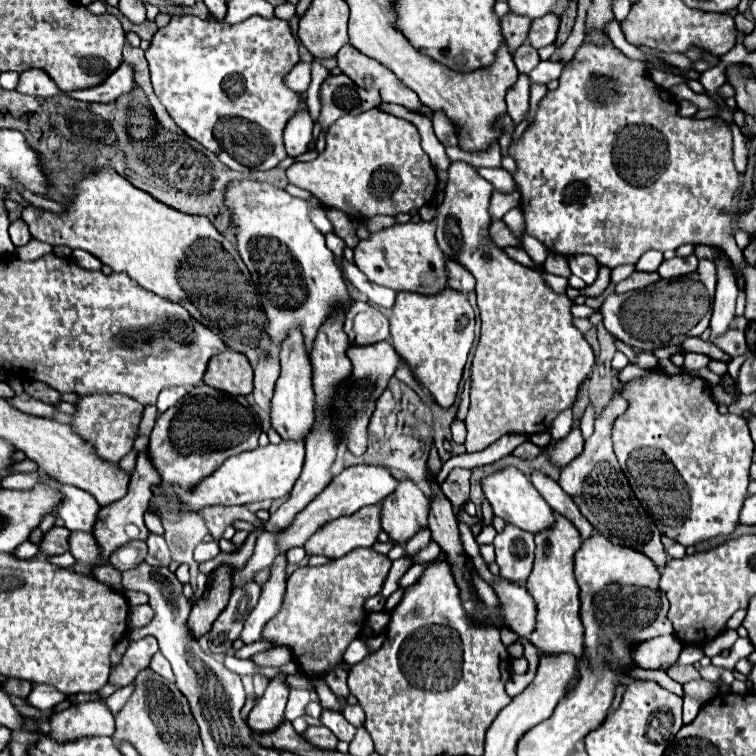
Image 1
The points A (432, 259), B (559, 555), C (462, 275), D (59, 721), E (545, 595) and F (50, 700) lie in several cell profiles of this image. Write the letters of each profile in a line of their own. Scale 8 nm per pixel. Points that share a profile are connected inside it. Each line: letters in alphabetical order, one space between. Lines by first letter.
A
B E
C
D
F

